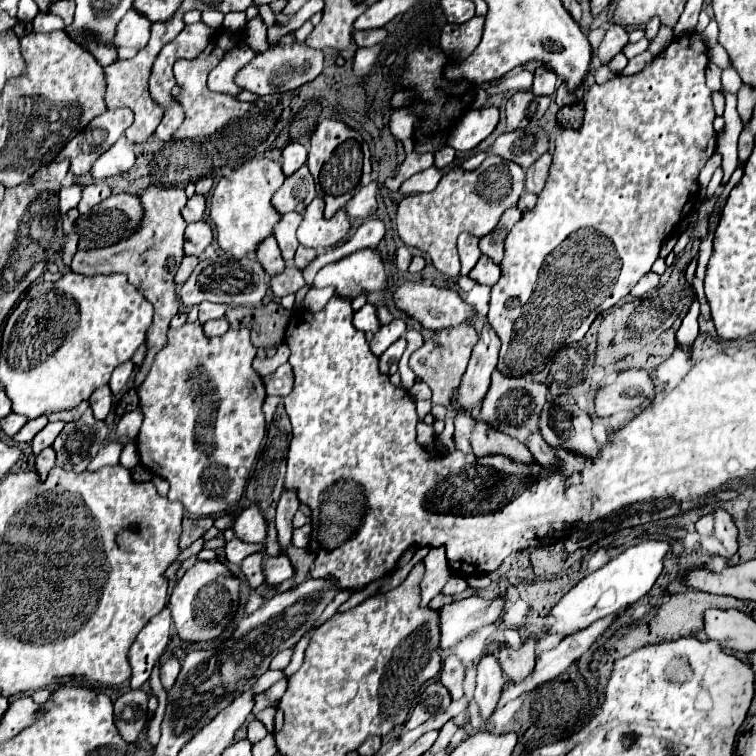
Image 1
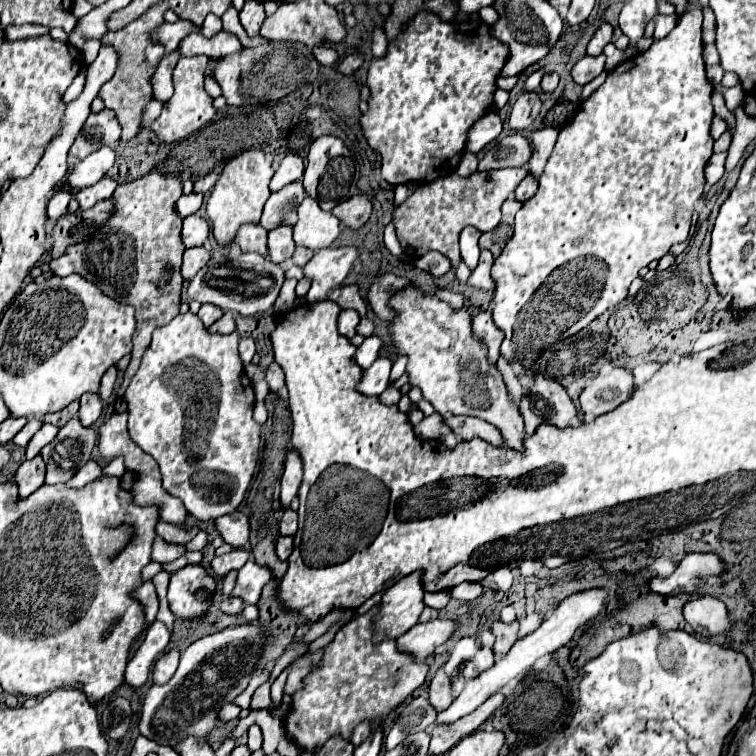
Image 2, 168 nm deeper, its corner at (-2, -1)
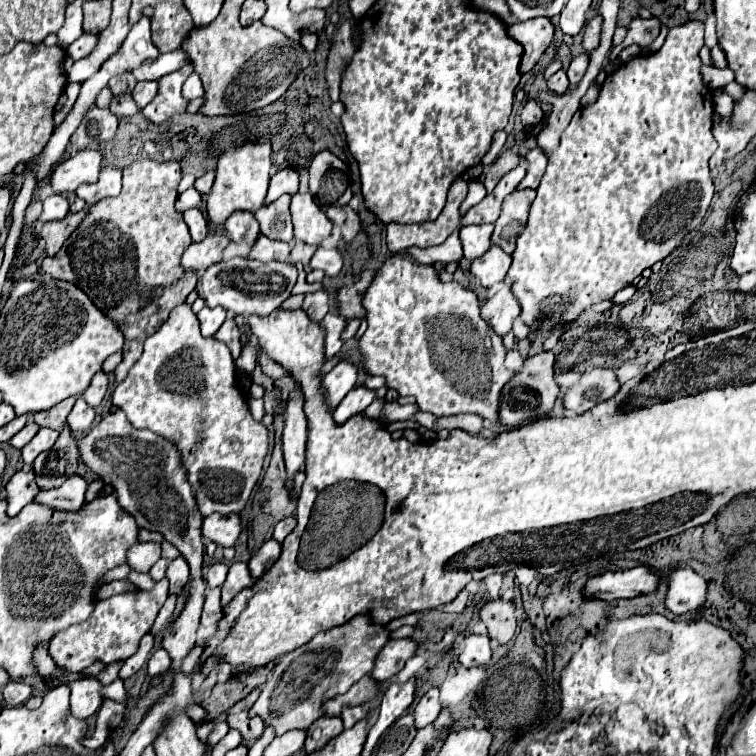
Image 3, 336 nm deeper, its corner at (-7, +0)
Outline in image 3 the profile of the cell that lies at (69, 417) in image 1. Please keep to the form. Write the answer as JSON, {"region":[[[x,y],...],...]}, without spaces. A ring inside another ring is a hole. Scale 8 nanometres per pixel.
{"region":[[[72,396],[72,398],[66,398],[64,402],[56,404],[56,406],[50,408],[50,410],[36,412],[36,414],[32,416],[32,420],[34,420],[38,426],[46,426],[46,428],[52,428],[52,430],[58,430],[58,432],[60,432],[60,430],[66,426],[66,418],[68,418],[68,414],[72,412],[74,402],[76,402],[74,396]]]}

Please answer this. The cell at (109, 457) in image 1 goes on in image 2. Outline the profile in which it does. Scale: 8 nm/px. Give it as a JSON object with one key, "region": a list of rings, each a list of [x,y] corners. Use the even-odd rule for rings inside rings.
{"region":[[[89,461],[89,463],[85,463],[67,483],[63,483],[65,487],[71,487],[71,489],[81,489],[81,487],[85,487],[87,483],[91,483],[91,481],[95,481],[97,477],[101,475],[101,467],[95,463],[95,461]]]}

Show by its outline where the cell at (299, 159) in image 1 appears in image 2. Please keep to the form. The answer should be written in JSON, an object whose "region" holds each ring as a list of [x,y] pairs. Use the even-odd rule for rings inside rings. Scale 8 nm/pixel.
{"region":[[[289,153],[289,155],[281,161],[279,169],[275,171],[269,187],[271,187],[271,191],[275,193],[275,191],[283,189],[283,187],[289,185],[289,183],[301,181],[301,177],[303,177],[303,159],[301,159],[297,153]]]}

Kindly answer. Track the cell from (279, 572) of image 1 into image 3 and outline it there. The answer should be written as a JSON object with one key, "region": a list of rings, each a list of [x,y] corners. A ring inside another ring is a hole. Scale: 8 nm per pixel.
{"region":[[[234,562],[230,566],[230,572],[228,572],[228,578],[226,582],[222,584],[222,606],[228,606],[230,600],[244,588],[248,586],[254,586],[254,578],[250,574],[250,568],[246,562]]]}

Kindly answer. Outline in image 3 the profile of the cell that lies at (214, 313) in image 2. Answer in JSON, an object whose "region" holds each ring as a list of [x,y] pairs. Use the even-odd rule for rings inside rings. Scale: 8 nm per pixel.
{"region":[[[204,306],[200,312],[198,312],[198,320],[200,320],[200,328],[202,328],[202,334],[204,336],[214,336],[214,332],[222,326],[226,318],[226,310],[224,308],[208,308]]]}

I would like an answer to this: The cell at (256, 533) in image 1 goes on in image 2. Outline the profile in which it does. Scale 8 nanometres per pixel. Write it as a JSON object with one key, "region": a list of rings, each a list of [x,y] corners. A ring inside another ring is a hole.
{"region":[[[233,511],[231,515],[215,519],[215,531],[231,547],[243,547],[249,541],[249,519],[241,511]]]}

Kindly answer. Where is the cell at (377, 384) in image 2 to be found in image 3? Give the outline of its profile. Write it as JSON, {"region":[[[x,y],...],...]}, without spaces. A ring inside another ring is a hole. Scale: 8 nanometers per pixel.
{"region":[[[356,386],[356,388],[352,388],[352,390],[346,394],[346,398],[338,404],[338,408],[336,408],[336,422],[344,422],[344,420],[348,420],[352,414],[356,414],[356,412],[360,412],[360,410],[366,410],[366,408],[372,404],[374,398],[376,398],[376,390],[370,390],[370,388],[366,388],[366,386]]]}

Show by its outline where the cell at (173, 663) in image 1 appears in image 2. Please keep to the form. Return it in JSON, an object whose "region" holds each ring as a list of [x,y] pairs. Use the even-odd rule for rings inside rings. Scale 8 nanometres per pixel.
{"region":[[[169,649],[169,651],[165,651],[165,653],[155,661],[155,667],[151,667],[151,679],[153,679],[155,683],[161,683],[161,685],[167,683],[167,681],[173,677],[177,665],[179,665],[179,649]]]}

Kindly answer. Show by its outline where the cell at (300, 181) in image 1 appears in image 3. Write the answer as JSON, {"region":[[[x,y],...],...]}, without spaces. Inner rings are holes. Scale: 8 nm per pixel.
{"region":[[[290,194],[280,196],[278,200],[264,204],[256,212],[260,232],[274,240],[292,240],[292,220],[290,220]]]}

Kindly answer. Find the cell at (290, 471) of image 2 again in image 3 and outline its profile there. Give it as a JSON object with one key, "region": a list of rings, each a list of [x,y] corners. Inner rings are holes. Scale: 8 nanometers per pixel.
{"region":[[[294,388],[290,392],[290,400],[284,412],[284,434],[282,434],[282,448],[284,448],[284,460],[286,460],[286,474],[288,480],[294,480],[294,476],[304,466],[304,448],[306,448],[306,416],[302,410],[300,392]]]}

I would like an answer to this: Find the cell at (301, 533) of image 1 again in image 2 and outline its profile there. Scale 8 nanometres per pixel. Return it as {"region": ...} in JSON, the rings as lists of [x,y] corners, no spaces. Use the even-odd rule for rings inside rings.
{"region":[[[279,537],[277,539],[277,557],[279,557],[279,561],[285,561],[289,557],[291,547],[293,547],[293,537]]]}

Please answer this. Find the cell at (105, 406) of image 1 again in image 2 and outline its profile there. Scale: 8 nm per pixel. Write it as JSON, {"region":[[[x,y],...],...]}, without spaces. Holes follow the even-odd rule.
{"region":[[[87,393],[79,399],[81,407],[79,407],[79,421],[83,423],[83,427],[91,427],[99,415],[101,415],[101,409],[103,409],[103,403],[99,399],[97,393]]]}

